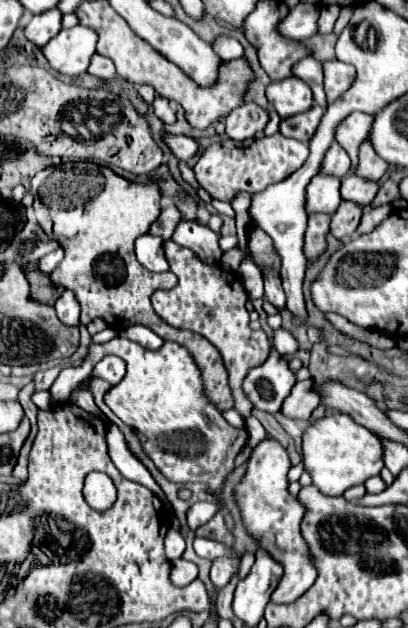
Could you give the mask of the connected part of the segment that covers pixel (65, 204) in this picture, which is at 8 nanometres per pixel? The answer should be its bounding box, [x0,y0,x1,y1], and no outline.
[30,162,234,412]

